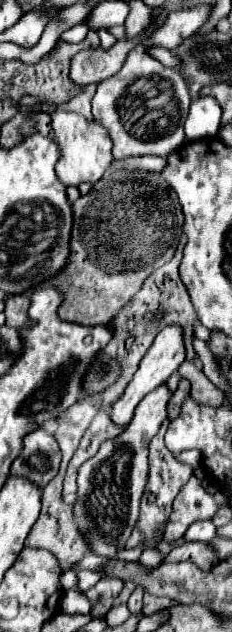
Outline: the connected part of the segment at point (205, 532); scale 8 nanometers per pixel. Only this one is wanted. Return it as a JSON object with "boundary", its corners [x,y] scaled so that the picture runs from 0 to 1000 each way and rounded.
{"boundary":[[[849,826],[797,842],[797,858],[875,858],[901,861],[927,848],[927,829],[918,826]]]}

